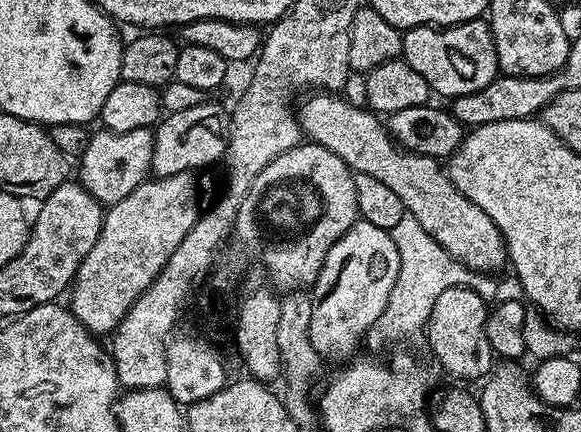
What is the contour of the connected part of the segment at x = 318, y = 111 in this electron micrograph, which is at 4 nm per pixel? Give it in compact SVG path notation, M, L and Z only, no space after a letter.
M326 90L316 91L303 105L298 105L297 115L299 117L299 126L302 135L308 141L325 146L325 150L333 150L341 162L345 162L351 167L352 173L369 178L377 178L377 182L385 182L397 198L401 198L406 215L417 218L421 222L421 230L437 242L450 256L457 262L461 262L472 272L486 274L486 272L495 272L499 267L508 263L507 246L503 243L503 235L499 232L499 227L481 210L481 206L473 206L461 190L447 176L447 169L434 156L422 156L416 152L408 152L407 149L399 147L391 135L388 125L383 124L376 113L368 110L366 107L358 108L355 104L350 104L347 100L342 100L342 95L332 94Z

